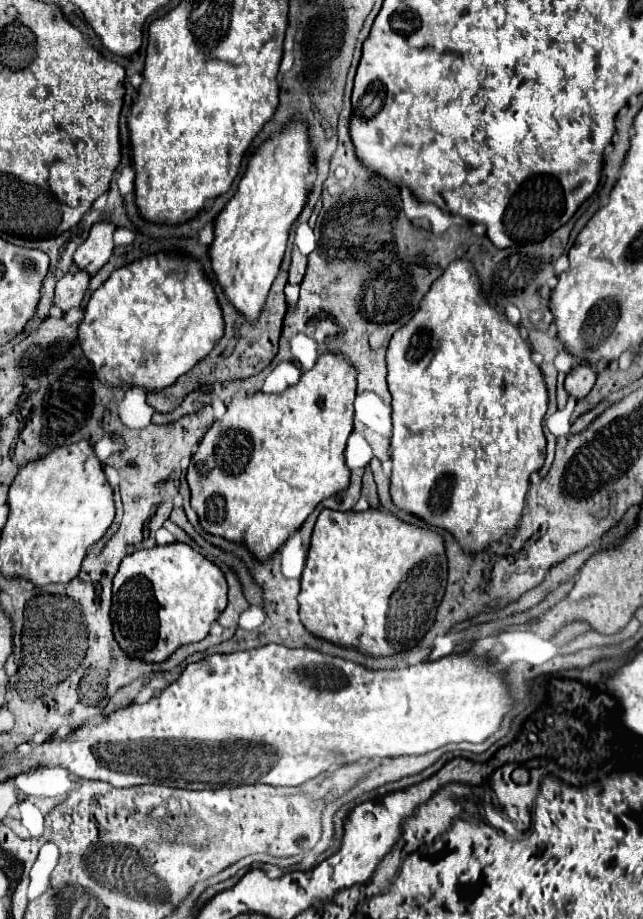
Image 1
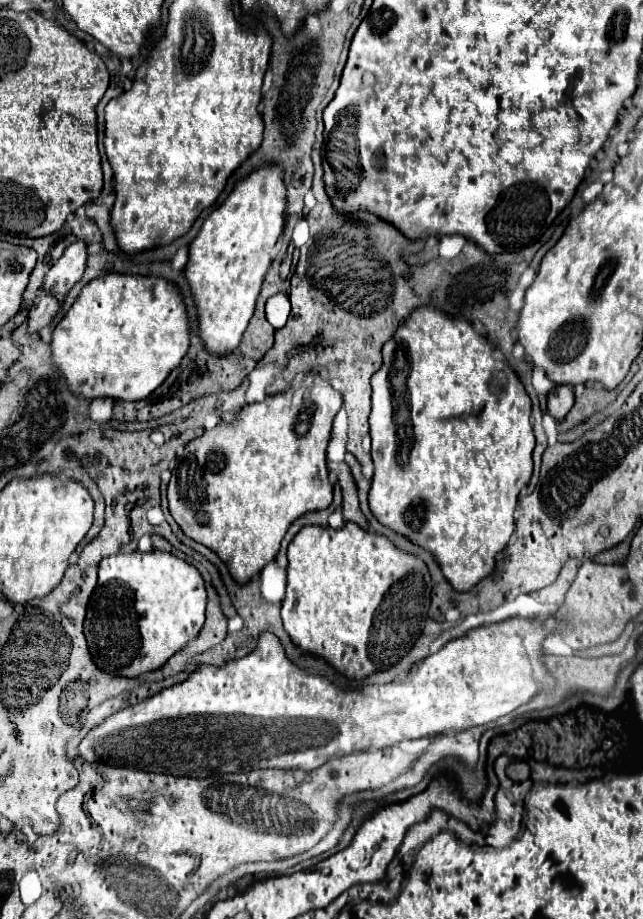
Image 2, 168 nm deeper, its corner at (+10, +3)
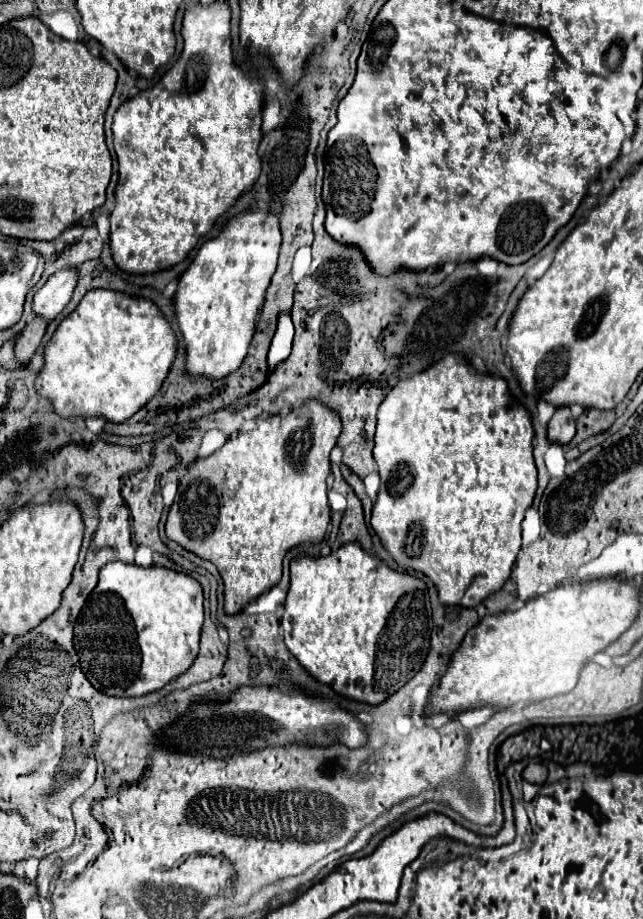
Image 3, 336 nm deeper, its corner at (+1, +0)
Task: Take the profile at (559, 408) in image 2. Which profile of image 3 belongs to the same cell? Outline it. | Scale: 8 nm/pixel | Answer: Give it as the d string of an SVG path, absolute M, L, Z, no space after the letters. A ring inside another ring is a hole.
M559 408L555 410L553 418L549 420L549 426L547 426L547 438L553 442L553 444L569 444L571 438L575 436L575 420L571 418L571 412L569 408Z

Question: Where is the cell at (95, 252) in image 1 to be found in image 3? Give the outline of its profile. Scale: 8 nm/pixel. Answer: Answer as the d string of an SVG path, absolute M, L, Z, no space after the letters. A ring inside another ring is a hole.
M63 268L53 274L41 290L33 296L33 312L45 320L53 320L71 300L77 284L77 272L71 268Z

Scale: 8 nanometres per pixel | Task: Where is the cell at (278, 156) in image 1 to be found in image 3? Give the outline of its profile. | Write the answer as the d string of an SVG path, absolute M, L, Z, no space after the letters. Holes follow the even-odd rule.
M247 210L225 224L221 234L205 242L175 292L175 318L185 342L185 372L191 378L219 380L235 372L247 356L255 320L271 284L281 246L279 220L267 210Z

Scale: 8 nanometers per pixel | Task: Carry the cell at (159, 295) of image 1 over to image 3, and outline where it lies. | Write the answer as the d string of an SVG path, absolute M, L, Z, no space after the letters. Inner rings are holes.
M93 290L85 294L85 300L57 326L55 334L47 342L43 354L45 364L35 380L35 390L41 398L49 400L53 412L65 418L105 418L109 422L125 422L137 410L141 410L161 388L167 372L175 360L175 334L149 300L137 300L113 290Z

